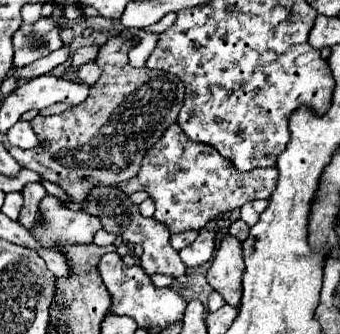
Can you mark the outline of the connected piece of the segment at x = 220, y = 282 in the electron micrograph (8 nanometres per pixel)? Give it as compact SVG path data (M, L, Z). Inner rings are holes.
M227 235L215 251L207 281L233 307L239 307L243 269L245 265L241 257L241 243L235 237Z

